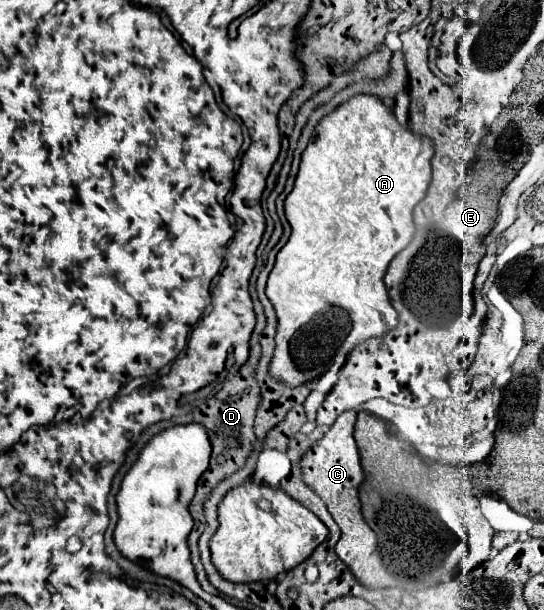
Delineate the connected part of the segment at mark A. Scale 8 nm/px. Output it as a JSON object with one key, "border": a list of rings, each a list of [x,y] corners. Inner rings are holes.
{"border":[[[354,96],[352,100],[340,104],[332,114],[328,114],[326,118],[320,120],[320,124],[316,126],[314,138],[310,140],[310,144],[306,146],[304,154],[302,154],[302,162],[300,162],[300,172],[296,176],[294,182],[294,190],[288,194],[286,198],[286,220],[292,226],[292,234],[288,238],[288,244],[278,252],[276,256],[276,264],[268,276],[266,282],[266,296],[270,298],[270,302],[276,308],[276,316],[278,316],[278,334],[276,334],[276,350],[274,350],[274,358],[270,364],[270,374],[288,384],[288,386],[300,386],[312,378],[320,378],[334,362],[344,362],[348,358],[348,354],[364,340],[368,338],[380,338],[384,336],[388,330],[392,330],[398,324],[398,314],[390,304],[386,286],[384,286],[384,274],[388,270],[388,264],[392,262],[392,258],[404,250],[412,236],[414,236],[414,222],[412,222],[412,210],[414,206],[426,196],[426,190],[430,186],[430,160],[432,160],[432,144],[428,144],[430,140],[420,138],[418,134],[414,134],[408,126],[400,126],[394,118],[394,114],[388,112],[388,108],[384,106],[384,102],[380,102],[374,96]]]}

